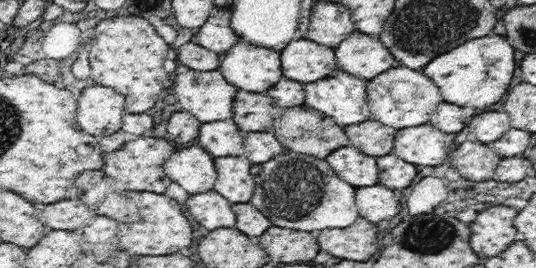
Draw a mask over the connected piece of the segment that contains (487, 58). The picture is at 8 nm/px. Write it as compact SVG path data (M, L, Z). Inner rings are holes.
M504 35L470 39L432 59L428 65L424 65L424 73L440 87L441 98L446 103L458 103L460 107L476 107L483 110L498 103L508 93L516 69L514 52L514 47Z

